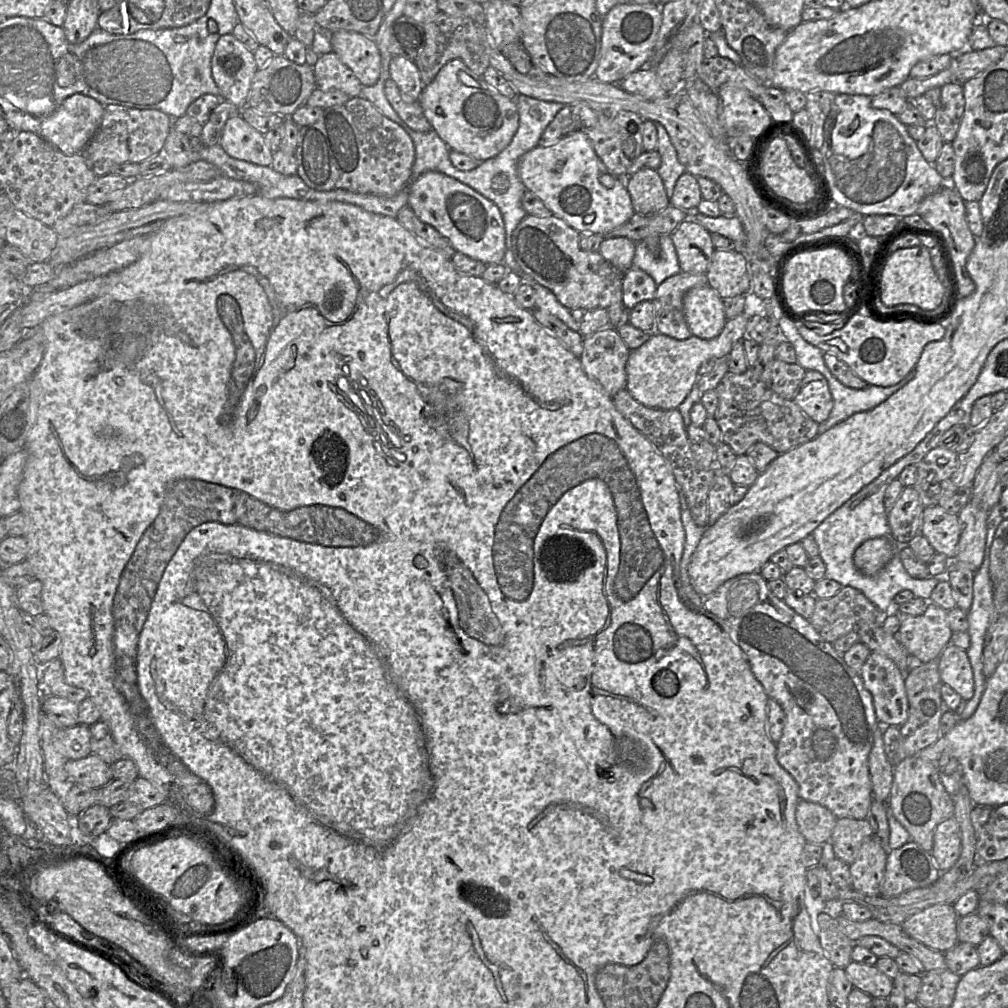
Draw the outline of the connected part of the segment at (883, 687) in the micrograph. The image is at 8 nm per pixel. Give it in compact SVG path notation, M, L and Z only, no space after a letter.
M871 653L860 677L870 693L880 723L902 726L908 717L908 701L903 673L885 656Z

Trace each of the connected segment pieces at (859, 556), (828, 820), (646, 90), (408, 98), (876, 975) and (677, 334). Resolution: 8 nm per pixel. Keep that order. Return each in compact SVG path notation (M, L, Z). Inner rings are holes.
M890 536L866 540L854 552L855 567L864 575L879 573L895 553L895 544Z
M800 800L796 809L796 822L807 843L827 844L837 818L819 804Z
M641 67L617 85L626 92L649 100L660 99L668 95L668 92L660 85L654 69L650 67Z
M393 56L389 64L389 73L390 79L397 84L405 102L411 103L418 99L424 85L414 61Z
M851 962L844 970L854 989L858 989L872 998L888 1000L894 989L893 980L882 973L876 966Z
M679 272L657 286L652 300L656 312L655 331L677 340L692 336L683 311L683 297L691 288L708 285L706 274Z

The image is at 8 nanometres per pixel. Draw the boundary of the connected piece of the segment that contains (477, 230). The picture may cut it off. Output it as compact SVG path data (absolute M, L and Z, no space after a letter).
M428 171L410 182L407 205L421 221L434 227L446 238L456 252L460 252L486 265L504 263L506 236L500 210L492 201L486 199L469 186L443 173Z

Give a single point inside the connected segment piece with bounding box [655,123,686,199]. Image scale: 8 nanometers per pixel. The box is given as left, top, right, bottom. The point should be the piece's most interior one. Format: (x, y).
(670, 169)

